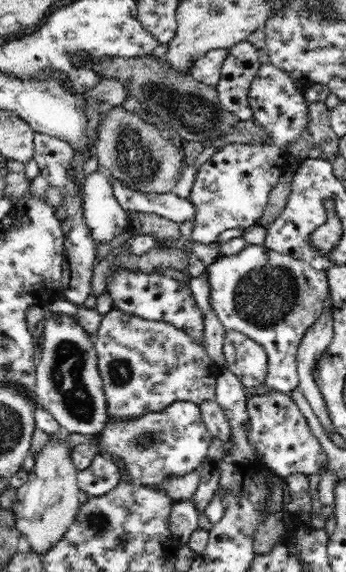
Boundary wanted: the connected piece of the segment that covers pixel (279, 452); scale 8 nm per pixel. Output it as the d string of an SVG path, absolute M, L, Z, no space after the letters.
M279 391L269 395L255 394L248 399L246 407L251 427L248 443L281 480L293 472L310 475L320 473L321 469L330 469L325 451L290 395Z

